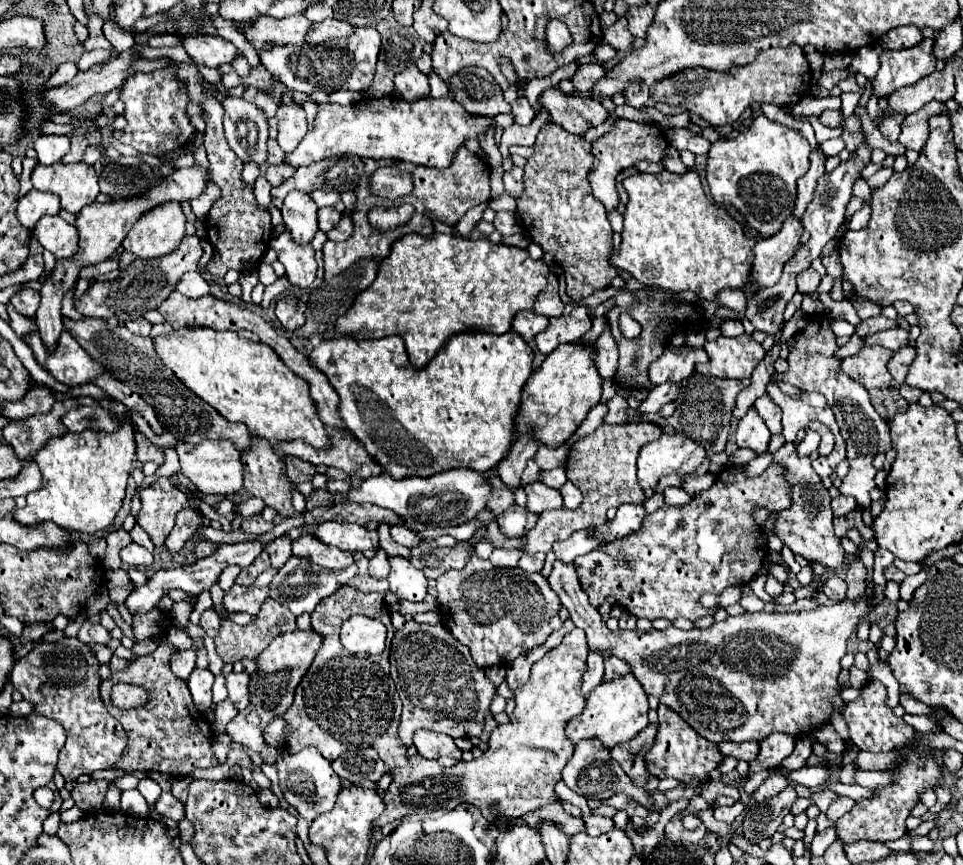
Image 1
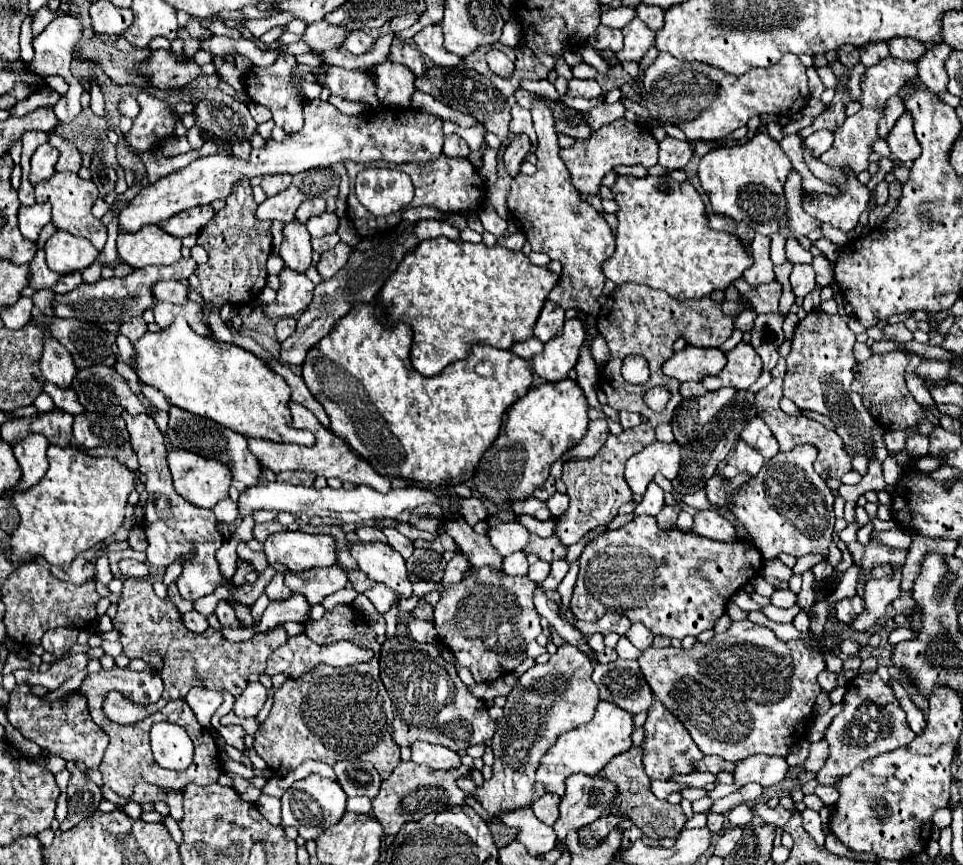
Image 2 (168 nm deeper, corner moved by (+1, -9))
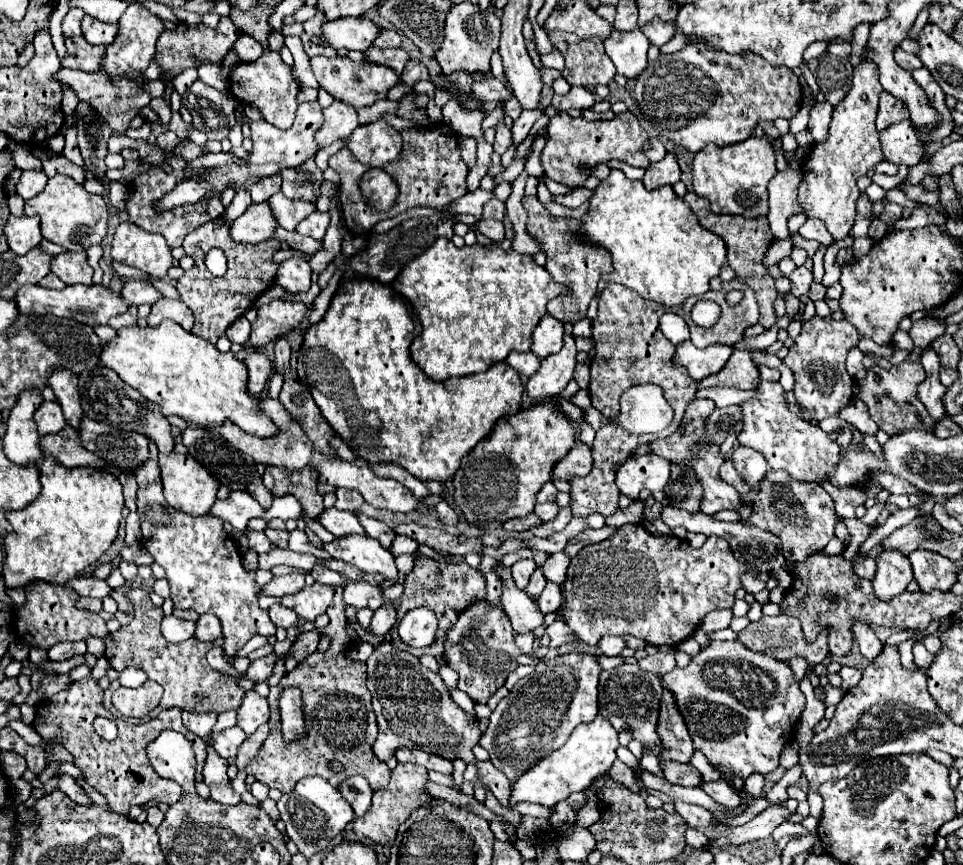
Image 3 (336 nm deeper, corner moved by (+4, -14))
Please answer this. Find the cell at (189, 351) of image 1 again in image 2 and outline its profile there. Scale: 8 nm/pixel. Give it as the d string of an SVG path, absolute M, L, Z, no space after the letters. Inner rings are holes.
M183 317L175 319L165 331L147 331L133 343L133 347L137 351L139 379L159 389L171 405L213 419L245 437L313 447L311 431L291 427L289 385L251 351L215 341L213 337L197 335Z

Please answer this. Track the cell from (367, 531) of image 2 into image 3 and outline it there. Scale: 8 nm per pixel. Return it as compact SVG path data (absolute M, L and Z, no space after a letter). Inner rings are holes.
M328 508L322 512L322 516L318 516L318 522L328 532L332 532L336 538L348 536L348 534L364 534L356 514L352 514L352 512L340 512L336 508Z

